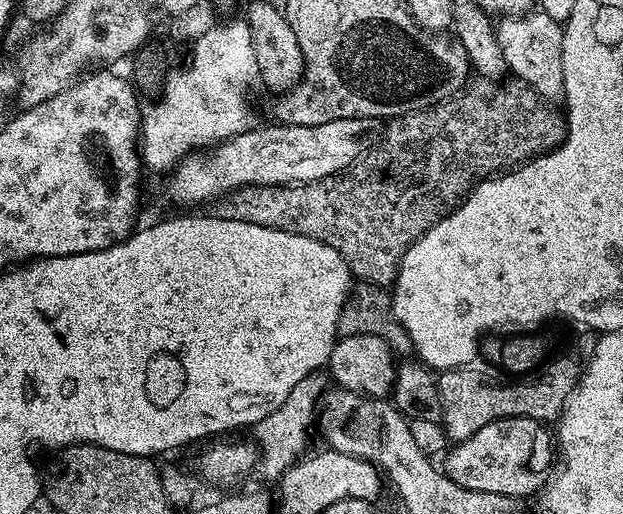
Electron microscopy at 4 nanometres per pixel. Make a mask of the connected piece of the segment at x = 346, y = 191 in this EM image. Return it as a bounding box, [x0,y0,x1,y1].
[213,78,566,286]

